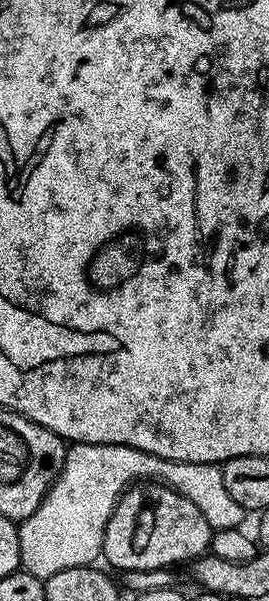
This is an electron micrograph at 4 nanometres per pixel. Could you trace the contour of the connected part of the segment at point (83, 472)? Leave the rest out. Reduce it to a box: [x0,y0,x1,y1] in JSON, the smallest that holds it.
[18,443,248,581]

